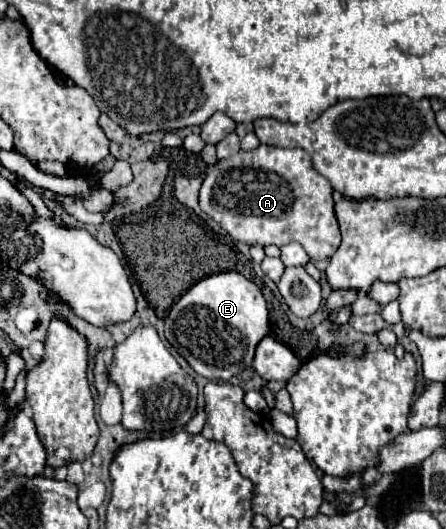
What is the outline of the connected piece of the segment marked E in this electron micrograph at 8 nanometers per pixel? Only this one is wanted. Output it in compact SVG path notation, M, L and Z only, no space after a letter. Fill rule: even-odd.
M220 272L220 274L212 274L196 282L172 306L164 322L166 322L166 340L172 344L172 348L182 358L186 358L186 362L194 368L194 372L208 380L224 380L224 382L228 382L230 378L238 376L242 370L252 366L254 350L258 342L270 330L268 328L268 306L266 306L266 300L260 288L238 272Z

